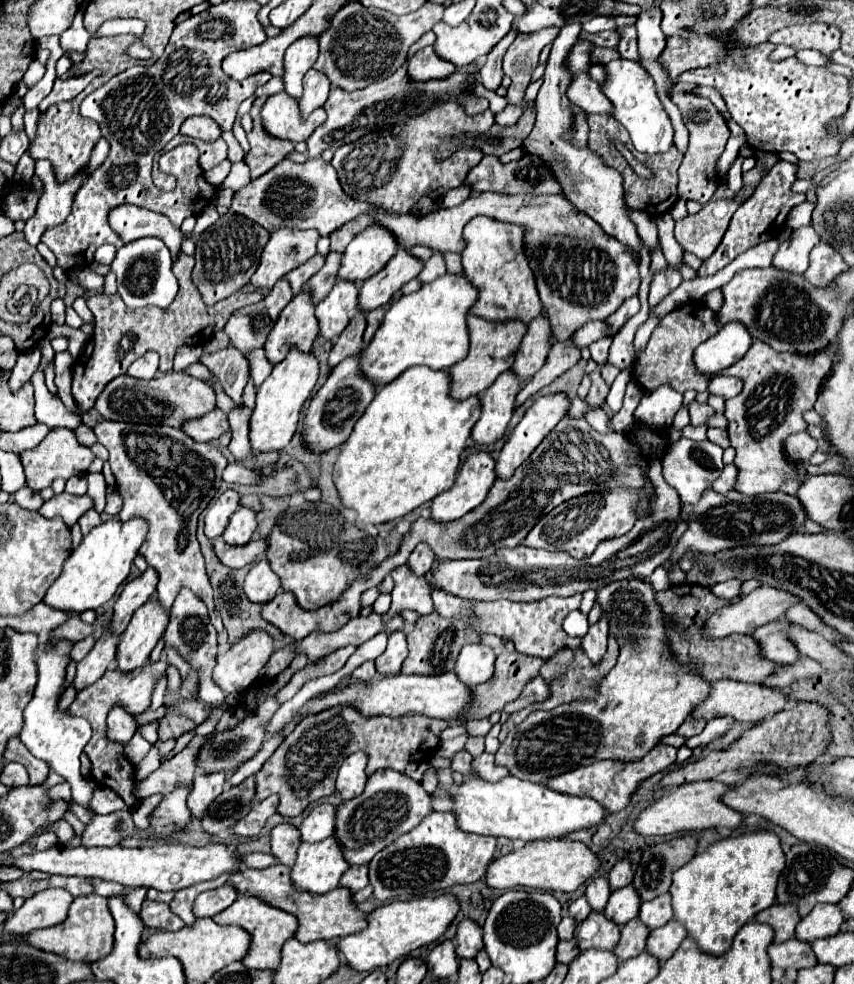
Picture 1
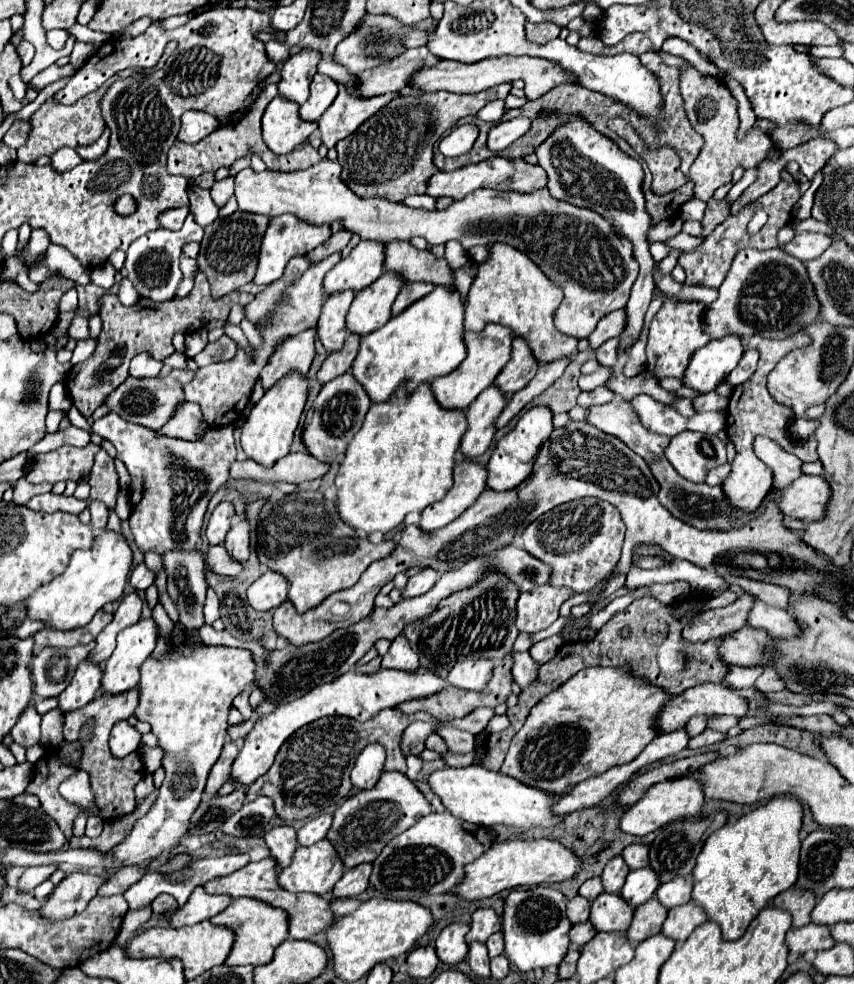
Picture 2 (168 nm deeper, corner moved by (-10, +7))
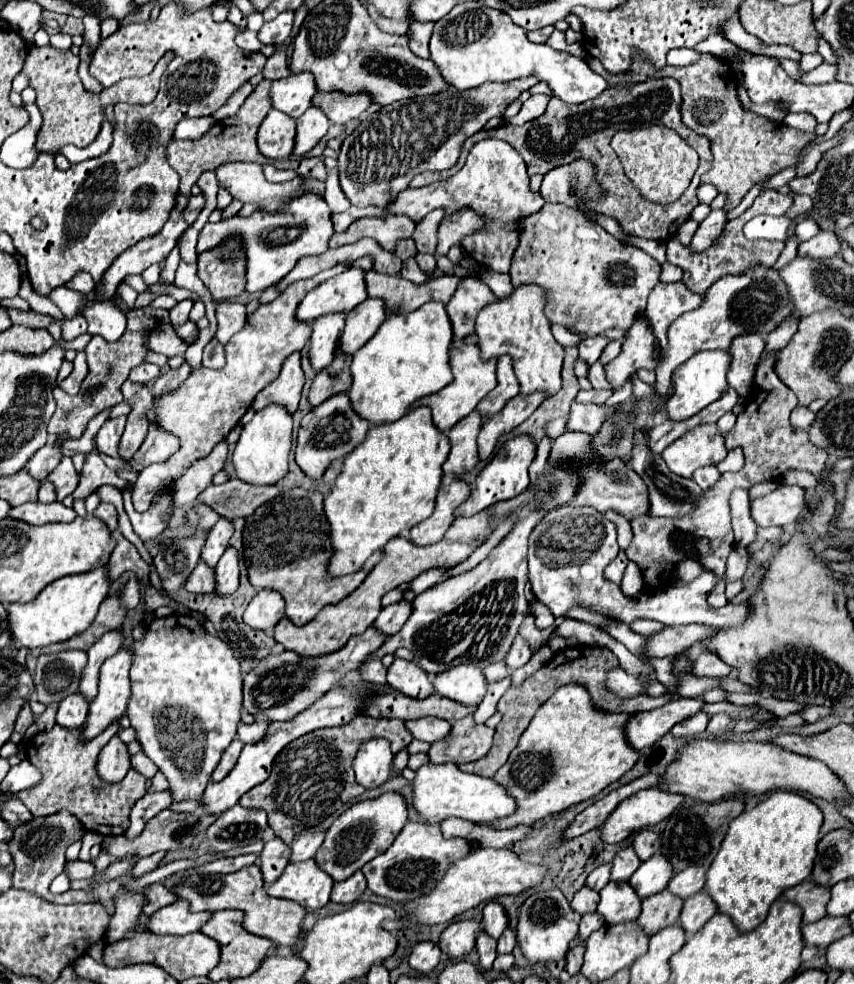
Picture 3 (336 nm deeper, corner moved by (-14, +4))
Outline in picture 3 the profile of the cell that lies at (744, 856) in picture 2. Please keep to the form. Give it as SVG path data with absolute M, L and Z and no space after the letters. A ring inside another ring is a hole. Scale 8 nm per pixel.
M775 791L751 811L735 817L707 871L705 891L709 891L719 911L729 915L741 931L761 925L771 903L785 889L811 875L821 823L823 813L819 807L793 791Z

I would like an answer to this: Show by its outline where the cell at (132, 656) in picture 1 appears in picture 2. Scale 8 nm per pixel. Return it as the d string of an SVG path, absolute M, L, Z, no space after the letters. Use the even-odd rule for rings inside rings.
M151 616L119 632L117 648L103 664L103 692L119 694L135 688L139 684L139 666L155 650L157 640L159 626Z

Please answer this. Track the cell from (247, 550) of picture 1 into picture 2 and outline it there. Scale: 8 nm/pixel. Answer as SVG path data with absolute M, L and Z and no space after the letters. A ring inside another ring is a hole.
M223 544L209 546L205 564L207 564L213 572L217 572L217 574L221 574L221 576L237 576L237 574L241 574L241 570L245 568L245 564L243 564L243 562L237 562L237 560L225 550Z

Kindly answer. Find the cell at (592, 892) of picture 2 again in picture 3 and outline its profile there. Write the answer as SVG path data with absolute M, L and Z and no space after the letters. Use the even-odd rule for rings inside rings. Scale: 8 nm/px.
M605 863L605 865L599 865L597 869L593 869L587 877L587 887L595 889L595 891L601 891L603 885L607 885L609 881L609 873L611 873L611 865Z

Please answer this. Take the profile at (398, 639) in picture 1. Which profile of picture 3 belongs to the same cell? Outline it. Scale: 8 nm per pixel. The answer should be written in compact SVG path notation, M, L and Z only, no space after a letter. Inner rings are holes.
M395 659L395 663L389 667L387 683L395 687L395 691L413 699L425 699L433 693L433 685L429 683L427 673L405 659Z

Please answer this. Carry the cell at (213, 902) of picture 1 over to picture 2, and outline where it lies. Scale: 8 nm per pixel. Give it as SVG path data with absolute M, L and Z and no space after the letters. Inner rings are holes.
M203 886L195 888L191 894L191 900L187 900L185 906L177 910L177 914L171 918L173 928L181 926L193 926L201 920L209 920L215 914L223 912L231 904L229 894L209 894Z

